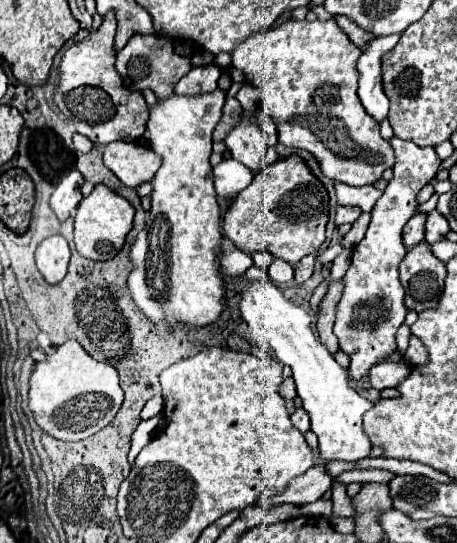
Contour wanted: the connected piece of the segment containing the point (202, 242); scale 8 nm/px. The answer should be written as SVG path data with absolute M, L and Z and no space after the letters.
M218 88L210 94L196 96L172 94L164 100L158 100L150 108L150 116L146 122L146 138L150 138L150 148L158 156L162 156L162 166L152 182L152 208L148 212L146 228L138 234L132 246L130 258L134 262L134 270L130 272L128 288L132 292L136 306L158 326L158 330L166 330L176 322L188 326L206 326L214 322L224 310L224 282L222 274L218 274L218 256L214 252L222 240L222 214L212 182L212 166L208 162L212 154L212 130L222 116L224 100L226 94Z

